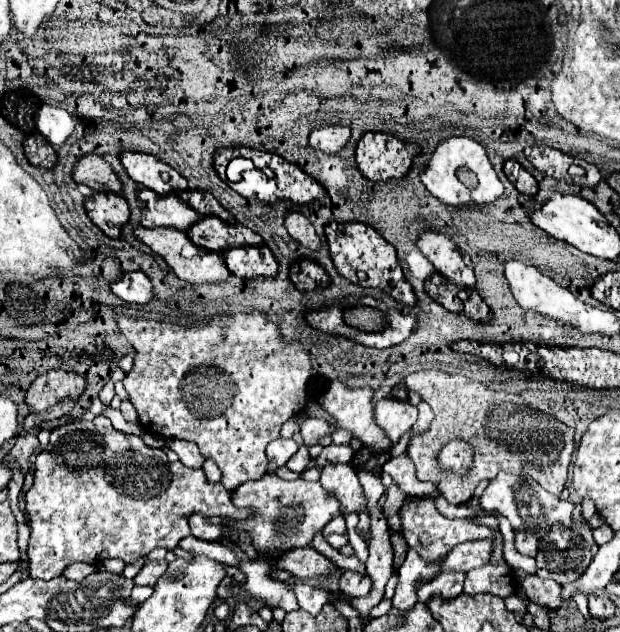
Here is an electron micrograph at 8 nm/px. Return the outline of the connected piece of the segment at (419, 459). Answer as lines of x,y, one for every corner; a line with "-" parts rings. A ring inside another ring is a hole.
457,354
457,360
459,364
449,370
421,368
405,380
407,390
417,392
435,414
429,432
413,436
407,446
407,456
417,468
417,480
433,482
449,504
467,504
481,480
493,480
501,470
529,472
529,478
537,480
547,492
561,496
575,430
521,400
515,386
511,386
521,370
493,366
473,354
-
451,440
467,440
475,448
473,464
463,474
439,468
437,452

